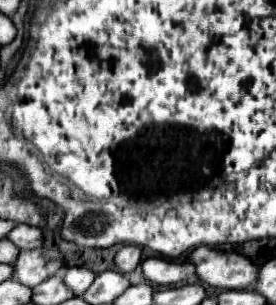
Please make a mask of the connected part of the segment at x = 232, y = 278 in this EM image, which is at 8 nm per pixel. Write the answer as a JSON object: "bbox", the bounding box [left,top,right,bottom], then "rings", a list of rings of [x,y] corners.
{"bbox":[190,246,258,288],"rings":[[[202,246],[190,254],[190,262],[196,264],[198,278],[216,288],[252,288],[254,276],[258,276],[258,266],[250,258],[238,252],[222,252],[222,250]]]}

